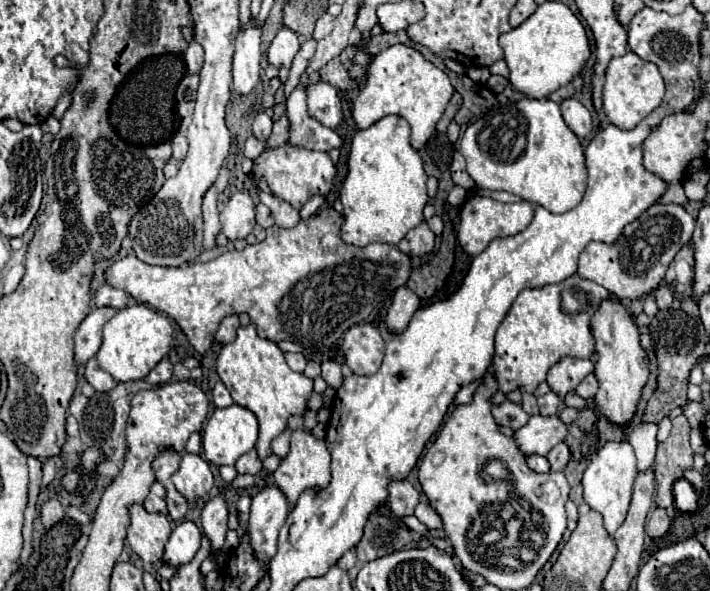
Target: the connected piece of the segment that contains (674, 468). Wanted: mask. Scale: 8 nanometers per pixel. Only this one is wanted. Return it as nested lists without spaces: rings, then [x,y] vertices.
[[[684,415],[672,419],[670,437],[658,445],[654,473],[658,481],[656,505],[666,509],[674,503],[672,485],[684,473],[684,469],[692,467],[692,449],[690,449],[690,425]]]

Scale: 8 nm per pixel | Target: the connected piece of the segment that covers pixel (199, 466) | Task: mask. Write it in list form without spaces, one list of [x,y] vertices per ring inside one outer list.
[[[184,453],[178,471],[172,475],[172,483],[186,499],[196,499],[212,489],[214,475],[202,455]]]

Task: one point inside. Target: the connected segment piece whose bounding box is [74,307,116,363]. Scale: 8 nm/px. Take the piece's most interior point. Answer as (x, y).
(88, 338)

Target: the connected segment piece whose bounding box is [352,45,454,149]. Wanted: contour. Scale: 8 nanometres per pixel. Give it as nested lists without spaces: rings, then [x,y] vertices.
[[[392,45],[372,61],[368,79],[354,99],[352,115],[358,129],[368,129],[386,115],[406,117],[412,127],[410,143],[414,149],[422,149],[424,143],[436,133],[436,123],[442,117],[452,93],[452,83],[444,71],[426,61],[416,49],[408,45]]]

